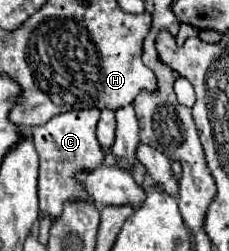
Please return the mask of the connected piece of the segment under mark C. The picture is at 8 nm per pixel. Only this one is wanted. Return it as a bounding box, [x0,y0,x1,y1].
[33,109,103,219]

